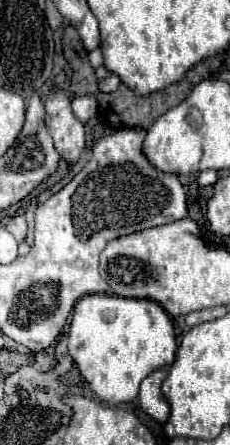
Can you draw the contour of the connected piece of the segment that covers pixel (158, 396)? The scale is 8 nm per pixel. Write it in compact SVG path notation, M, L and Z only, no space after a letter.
M167 367L157 369L155 373L149 373L139 387L139 403L141 407L159 423L165 423L169 417L169 403L165 401L163 393L161 393L161 383L167 375Z

